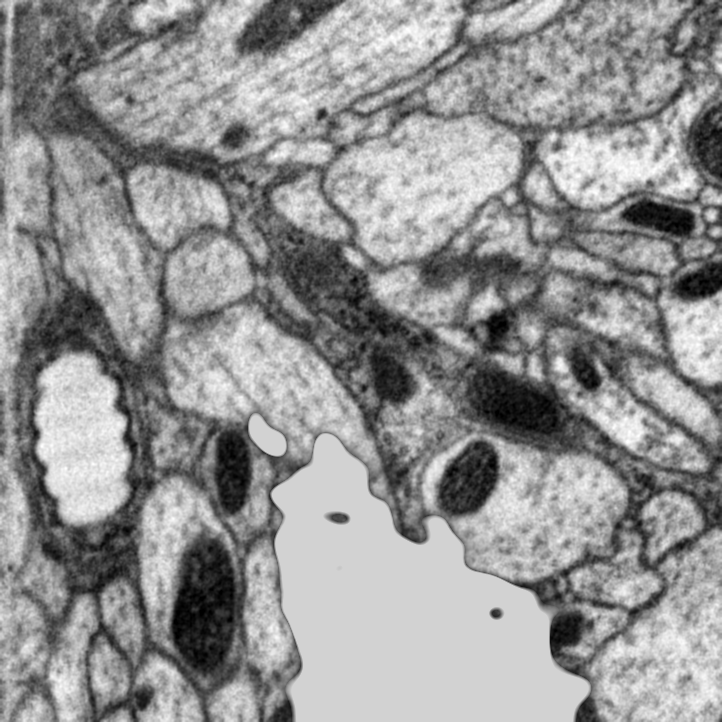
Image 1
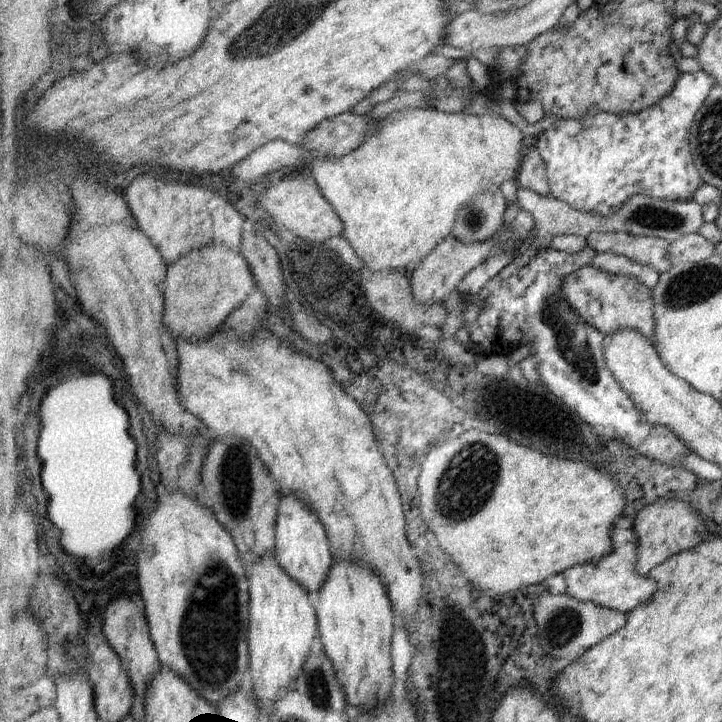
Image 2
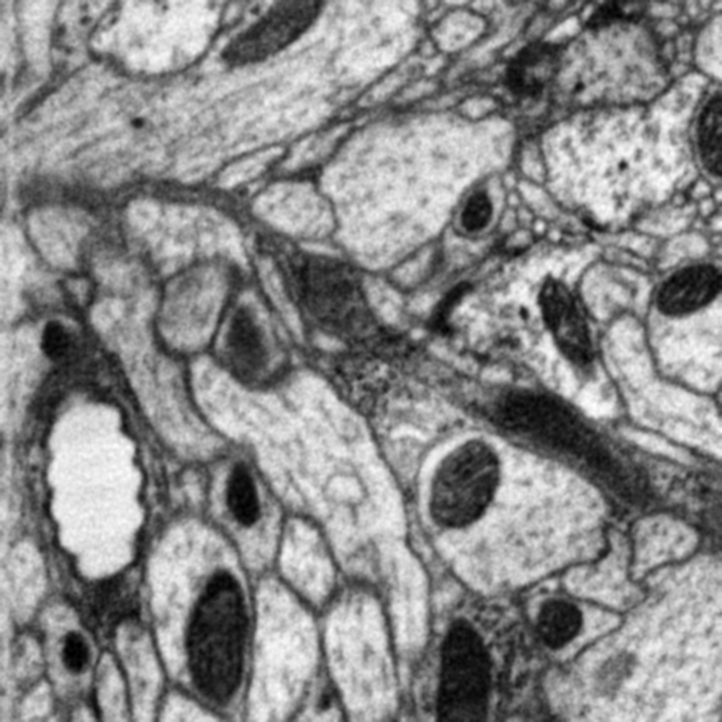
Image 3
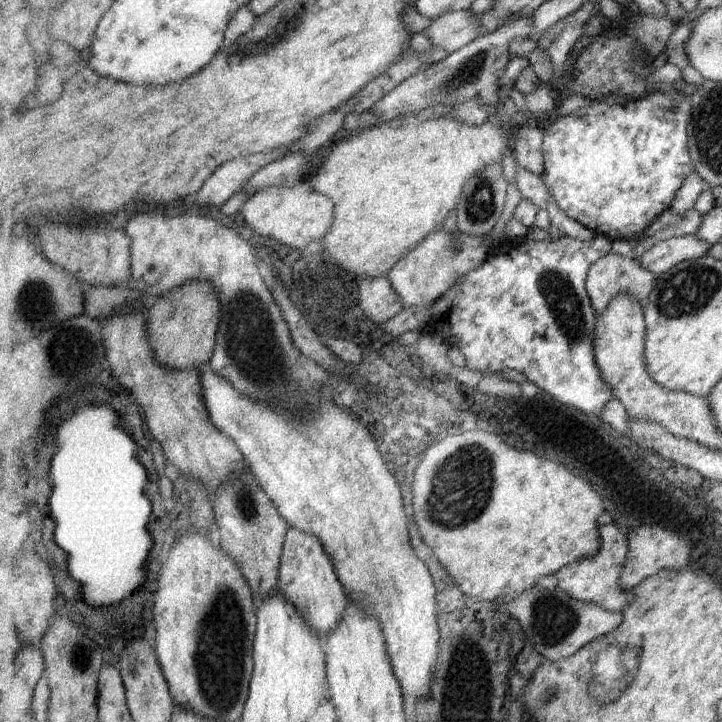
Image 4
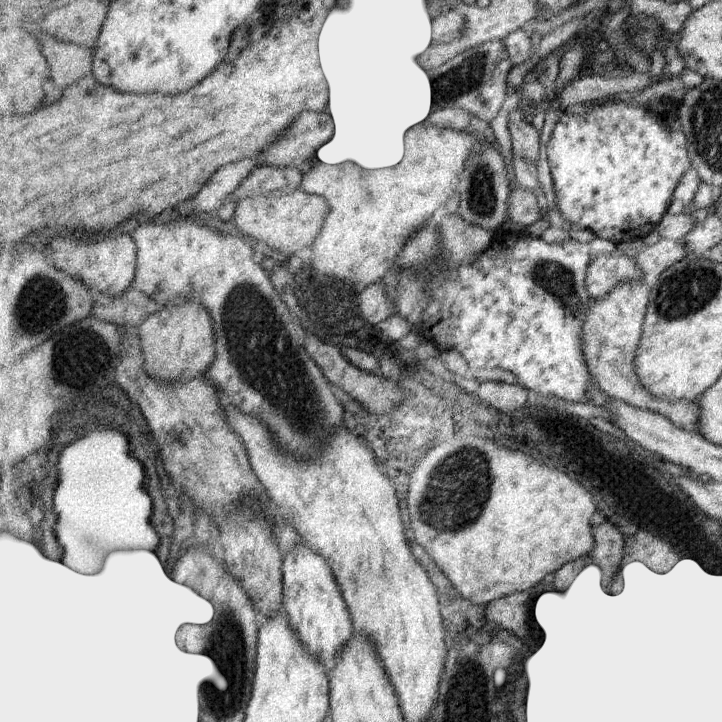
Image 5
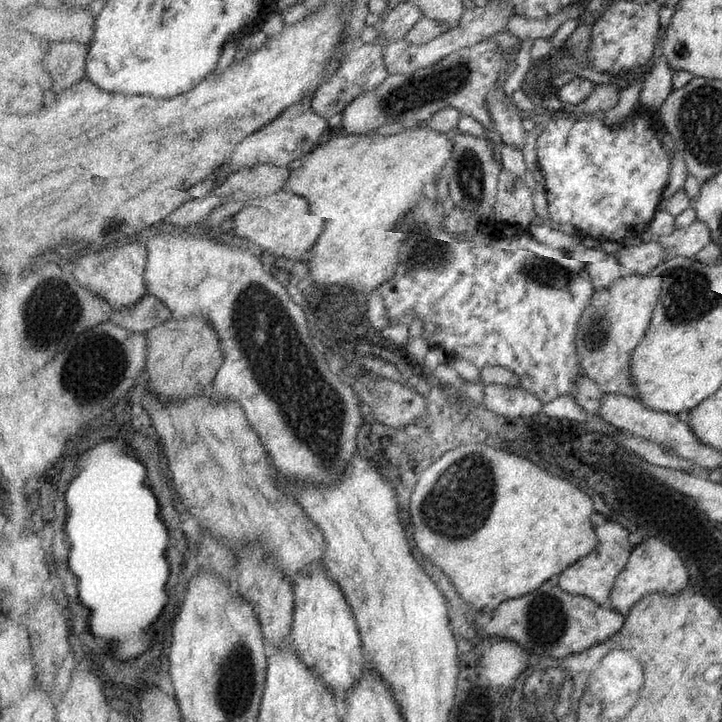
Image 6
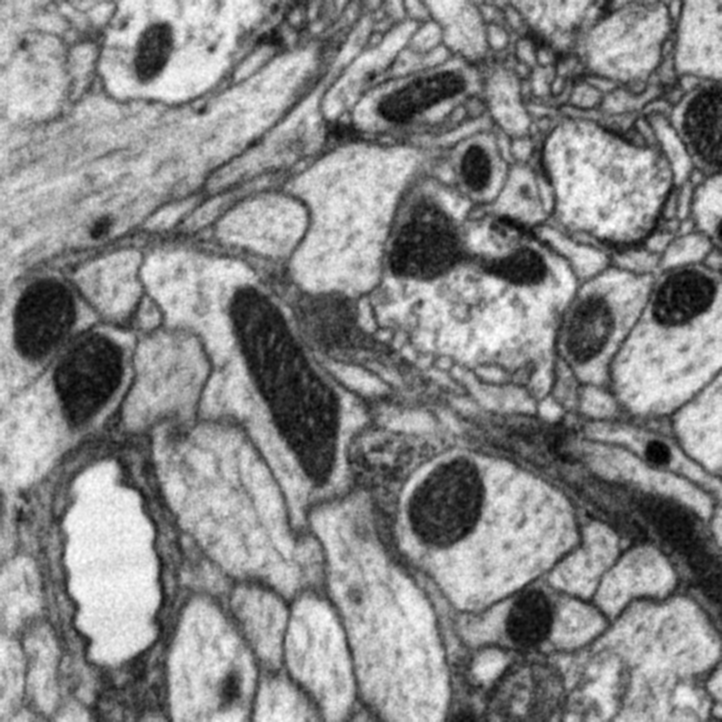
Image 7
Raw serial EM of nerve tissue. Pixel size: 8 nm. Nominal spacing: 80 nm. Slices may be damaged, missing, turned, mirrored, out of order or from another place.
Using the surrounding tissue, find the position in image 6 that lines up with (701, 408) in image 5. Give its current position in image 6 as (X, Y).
(710, 410)

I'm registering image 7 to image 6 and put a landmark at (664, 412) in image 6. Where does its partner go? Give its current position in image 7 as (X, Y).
(655, 410)

